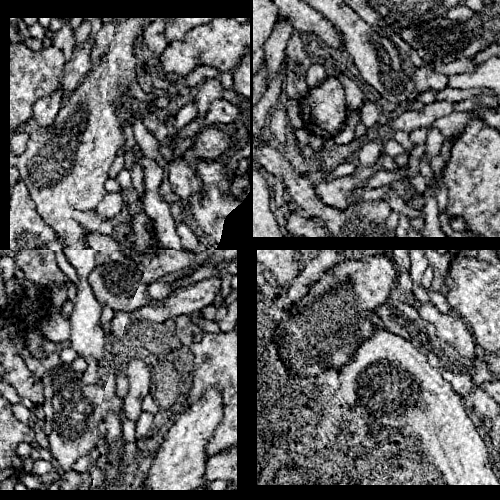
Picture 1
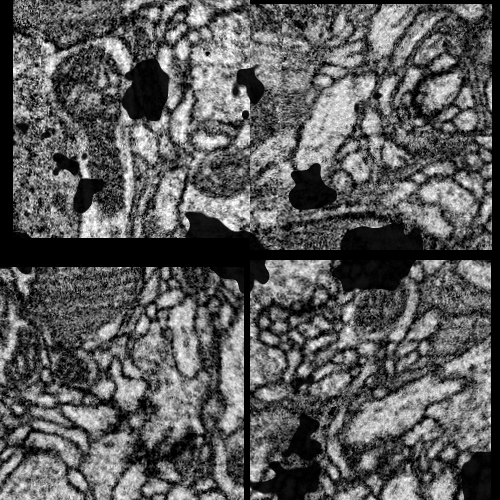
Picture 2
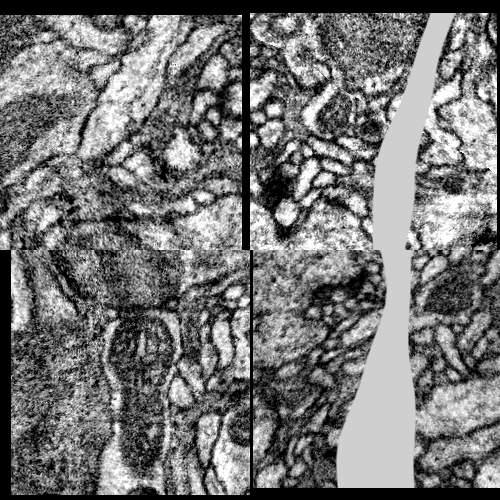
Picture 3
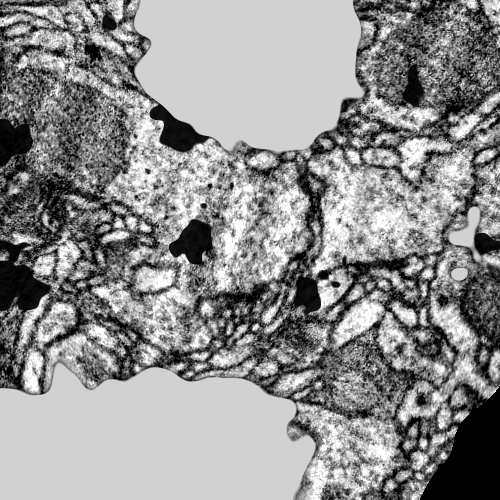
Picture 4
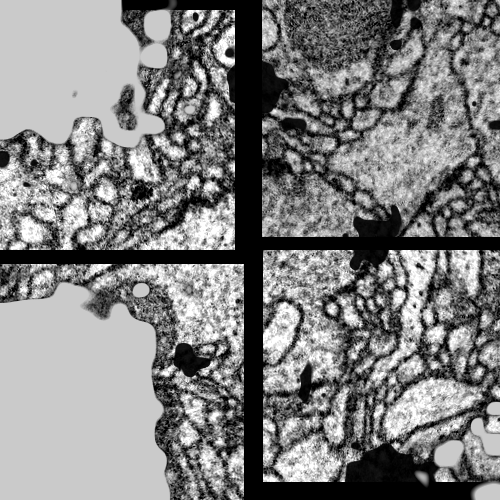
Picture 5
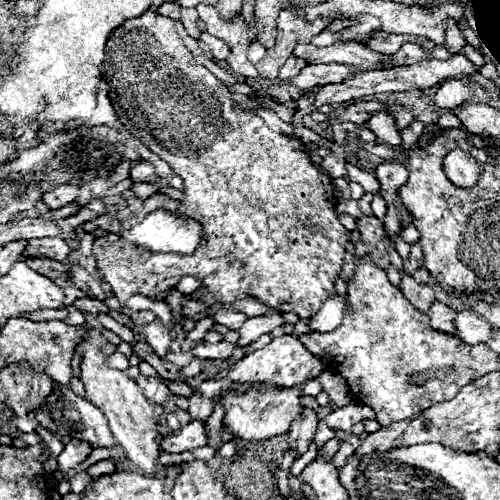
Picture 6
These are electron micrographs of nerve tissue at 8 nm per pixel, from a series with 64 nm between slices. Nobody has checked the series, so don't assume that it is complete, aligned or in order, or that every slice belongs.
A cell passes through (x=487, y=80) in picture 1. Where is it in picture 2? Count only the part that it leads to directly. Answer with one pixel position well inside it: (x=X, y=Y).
(x=97, y=420)

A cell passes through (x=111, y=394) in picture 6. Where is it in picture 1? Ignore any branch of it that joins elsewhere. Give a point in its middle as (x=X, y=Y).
(x=179, y=468)

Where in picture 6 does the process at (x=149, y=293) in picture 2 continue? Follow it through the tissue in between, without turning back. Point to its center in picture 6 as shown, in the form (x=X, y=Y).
(x=471, y=329)

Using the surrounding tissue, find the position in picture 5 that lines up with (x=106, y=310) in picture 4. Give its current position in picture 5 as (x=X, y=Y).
(x=283, y=396)

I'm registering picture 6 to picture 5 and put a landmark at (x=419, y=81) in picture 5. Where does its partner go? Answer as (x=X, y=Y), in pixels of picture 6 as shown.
(x=460, y=350)

